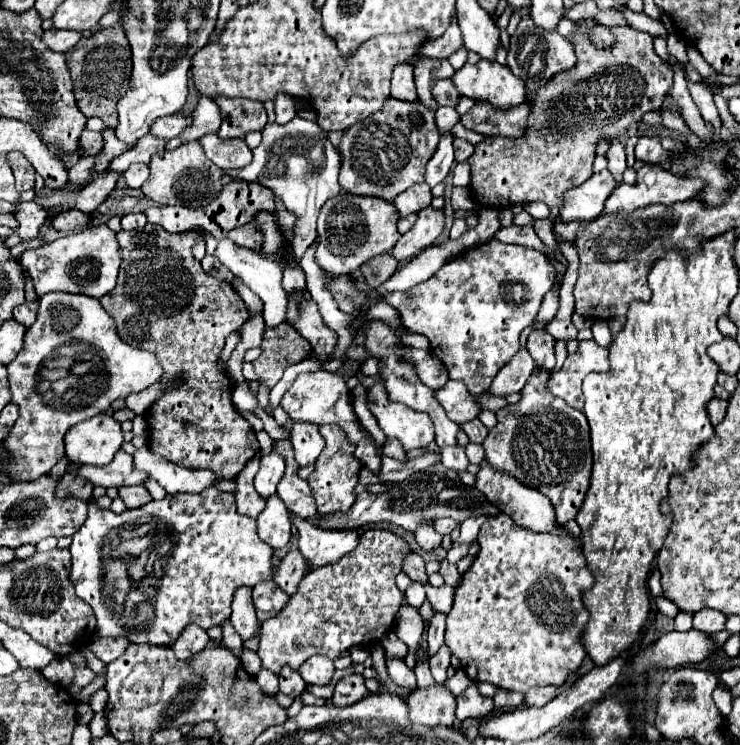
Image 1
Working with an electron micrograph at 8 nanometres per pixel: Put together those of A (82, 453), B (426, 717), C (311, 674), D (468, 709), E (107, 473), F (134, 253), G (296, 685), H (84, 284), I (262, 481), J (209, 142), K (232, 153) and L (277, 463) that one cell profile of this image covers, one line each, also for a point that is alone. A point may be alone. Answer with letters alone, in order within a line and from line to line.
A
B
C
D
E
F
G
H
I L
J K

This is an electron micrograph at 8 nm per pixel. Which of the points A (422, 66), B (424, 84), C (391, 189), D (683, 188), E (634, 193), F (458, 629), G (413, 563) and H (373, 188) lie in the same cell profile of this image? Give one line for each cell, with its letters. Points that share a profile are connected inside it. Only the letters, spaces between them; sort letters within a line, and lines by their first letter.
A B
C H
D E
F
G

